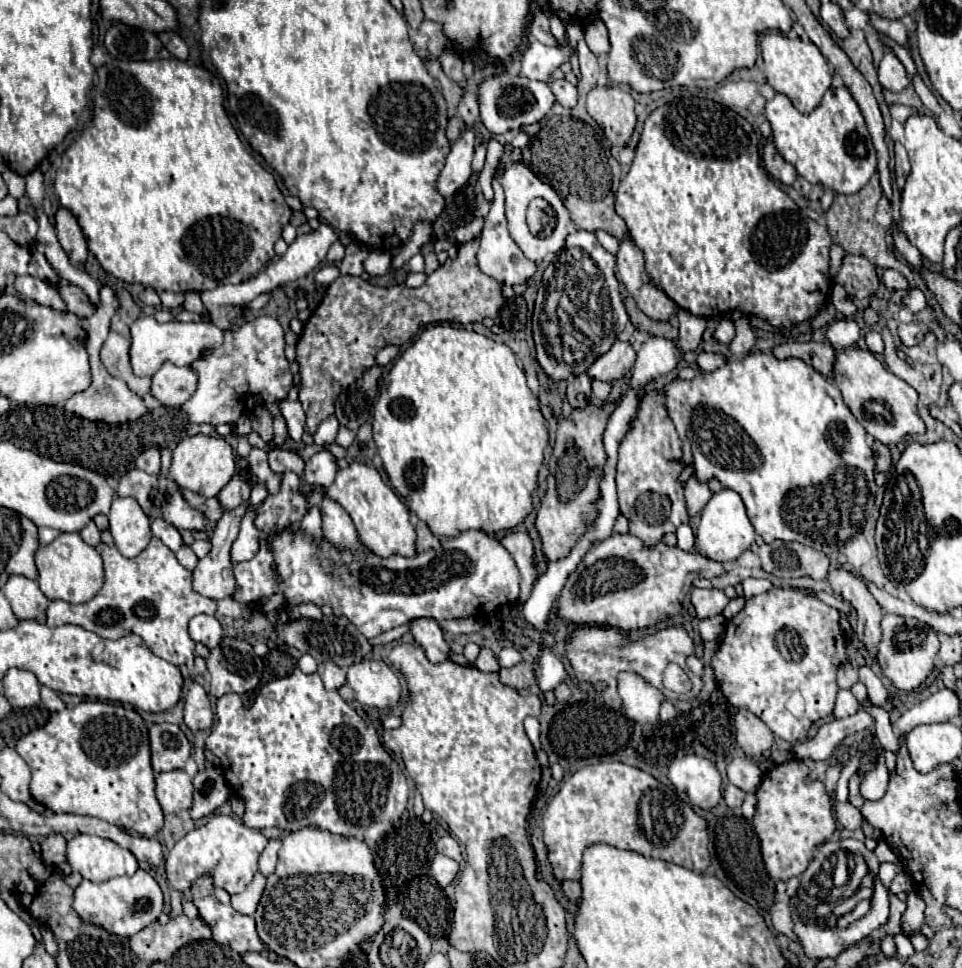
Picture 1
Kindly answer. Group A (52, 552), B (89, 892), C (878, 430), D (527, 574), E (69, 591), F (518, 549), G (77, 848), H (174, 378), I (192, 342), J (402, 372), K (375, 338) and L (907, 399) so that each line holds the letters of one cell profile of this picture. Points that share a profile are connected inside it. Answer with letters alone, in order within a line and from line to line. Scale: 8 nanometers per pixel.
A E
B
C L
D F
G
H
I
J
K

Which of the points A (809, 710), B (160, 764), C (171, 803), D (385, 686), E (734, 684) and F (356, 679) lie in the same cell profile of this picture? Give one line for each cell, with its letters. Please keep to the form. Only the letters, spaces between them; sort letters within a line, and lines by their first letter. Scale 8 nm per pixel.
A E
B
C
D F

